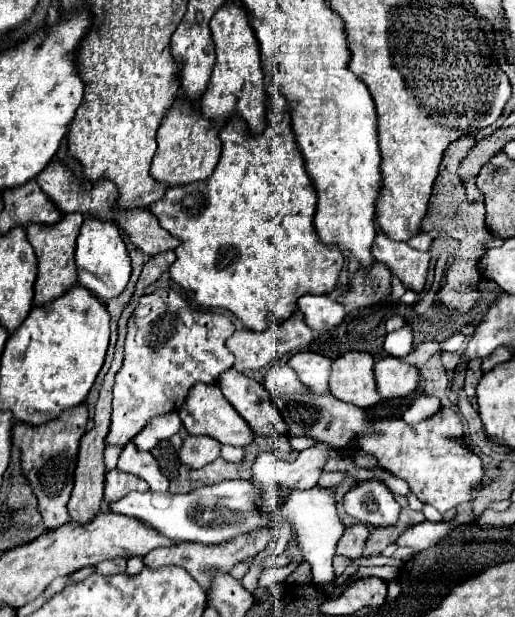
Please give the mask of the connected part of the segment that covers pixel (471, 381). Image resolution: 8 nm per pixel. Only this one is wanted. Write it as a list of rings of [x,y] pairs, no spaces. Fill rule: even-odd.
[[[472,360],[466,368],[466,384],[464,384],[464,392],[468,398],[476,396],[476,386],[482,378],[482,368],[480,368],[480,360]]]

